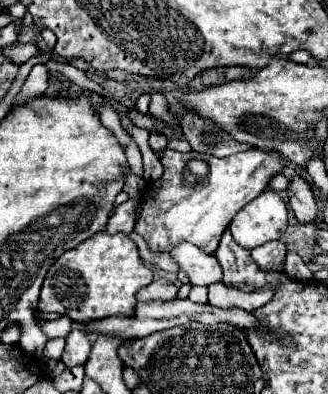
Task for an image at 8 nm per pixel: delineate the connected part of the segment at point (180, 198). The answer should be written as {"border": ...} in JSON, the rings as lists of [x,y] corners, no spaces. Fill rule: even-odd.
{"border":[[[165,149],[161,155],[161,163],[163,163],[163,175],[157,181],[151,181],[145,189],[145,195],[141,197],[141,211],[135,223],[135,231],[147,241],[151,251],[169,251],[177,241],[189,241],[193,245],[197,245],[201,251],[205,253],[215,253],[219,239],[223,235],[223,231],[227,229],[227,225],[231,223],[233,215],[249,201],[253,201],[271,181],[271,177],[283,173],[285,167],[285,159],[277,153],[277,151],[263,151],[263,149],[251,149],[245,153],[235,153],[229,157],[213,157],[213,155],[195,155],[195,151],[191,153],[179,153],[173,149]],[[191,159],[203,159],[209,165],[209,173],[205,179],[195,181],[195,183],[187,183],[185,171],[187,171],[187,163]]]}

